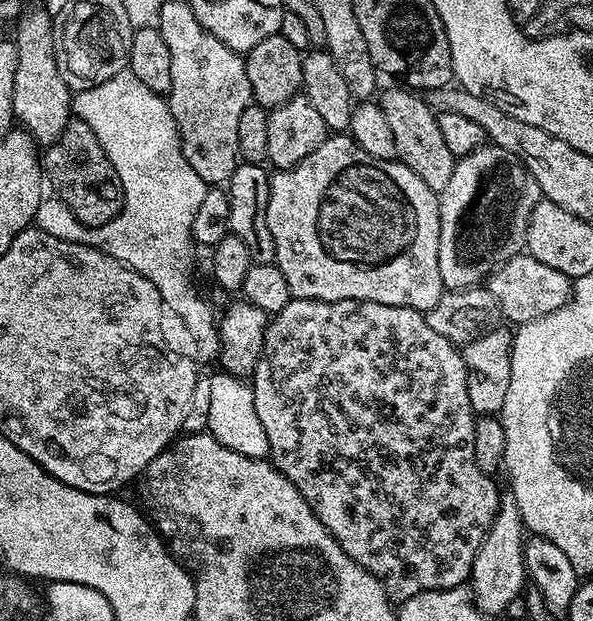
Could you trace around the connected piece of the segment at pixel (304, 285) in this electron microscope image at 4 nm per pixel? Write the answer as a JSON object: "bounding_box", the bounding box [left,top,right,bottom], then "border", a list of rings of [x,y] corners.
{"bounding_box":[267,135,446,314],"border":[[[330,135],[326,137],[325,142],[319,148],[311,151],[311,155],[307,155],[307,159],[303,159],[303,163],[299,163],[293,169],[276,170],[270,176],[269,198],[267,199],[267,227],[271,231],[271,239],[275,239],[275,264],[279,267],[279,271],[283,271],[283,279],[287,279],[290,298],[298,297],[299,299],[315,299],[316,301],[370,301],[371,303],[387,303],[391,307],[411,307],[412,309],[418,309],[421,313],[425,314],[428,309],[435,307],[435,303],[439,303],[441,294],[446,292],[443,279],[439,275],[441,203],[438,194],[433,193],[431,187],[427,187],[427,183],[423,183],[423,179],[419,179],[419,175],[415,175],[415,171],[411,171],[411,167],[407,167],[396,159],[388,161],[387,159],[375,159],[375,155],[367,155],[367,151],[363,151],[363,147],[359,147],[359,143],[355,143],[353,138],[348,135]]]}

